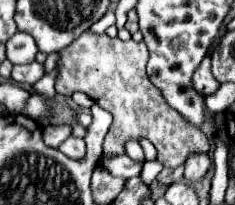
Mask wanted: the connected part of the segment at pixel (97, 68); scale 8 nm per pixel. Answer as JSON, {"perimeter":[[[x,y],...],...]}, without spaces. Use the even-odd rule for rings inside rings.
{"perimeter":[[[88,30],[60,52],[56,92],[64,96],[84,92],[114,116],[112,128],[104,138],[104,156],[122,156],[128,138],[148,138],[158,150],[158,162],[166,168],[176,168],[184,164],[192,152],[208,152],[210,140],[200,128],[188,124],[188,120],[184,120],[174,108],[168,108],[162,92],[152,86],[146,76],[146,62],[148,48],[144,42],[122,42],[120,38],[108,38],[106,34],[98,36]]]}

